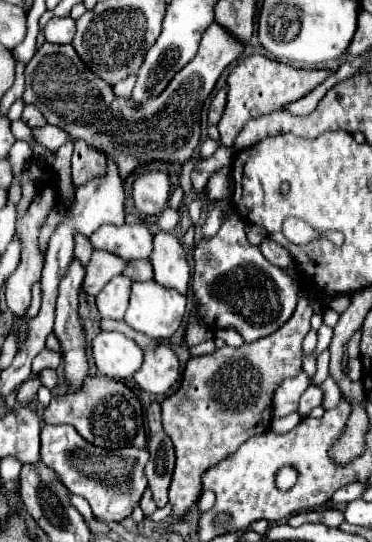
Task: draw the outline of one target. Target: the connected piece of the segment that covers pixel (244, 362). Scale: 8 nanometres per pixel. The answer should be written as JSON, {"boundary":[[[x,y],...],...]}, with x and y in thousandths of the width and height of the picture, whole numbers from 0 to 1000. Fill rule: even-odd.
{"boundary":[[[809,550],[782,590],[728,620],[653,635],[653,642],[605,638],[578,646],[578,653],[508,661],[481,716],[430,744],[438,793],[460,808],[476,838],[454,900],[465,956],[492,952],[535,919],[546,867],[610,845],[675,804],[718,793],[728,782],[728,738],[750,701],[793,694],[793,686],[809,683],[809,635],[836,605],[836,583],[831,554]]]}

